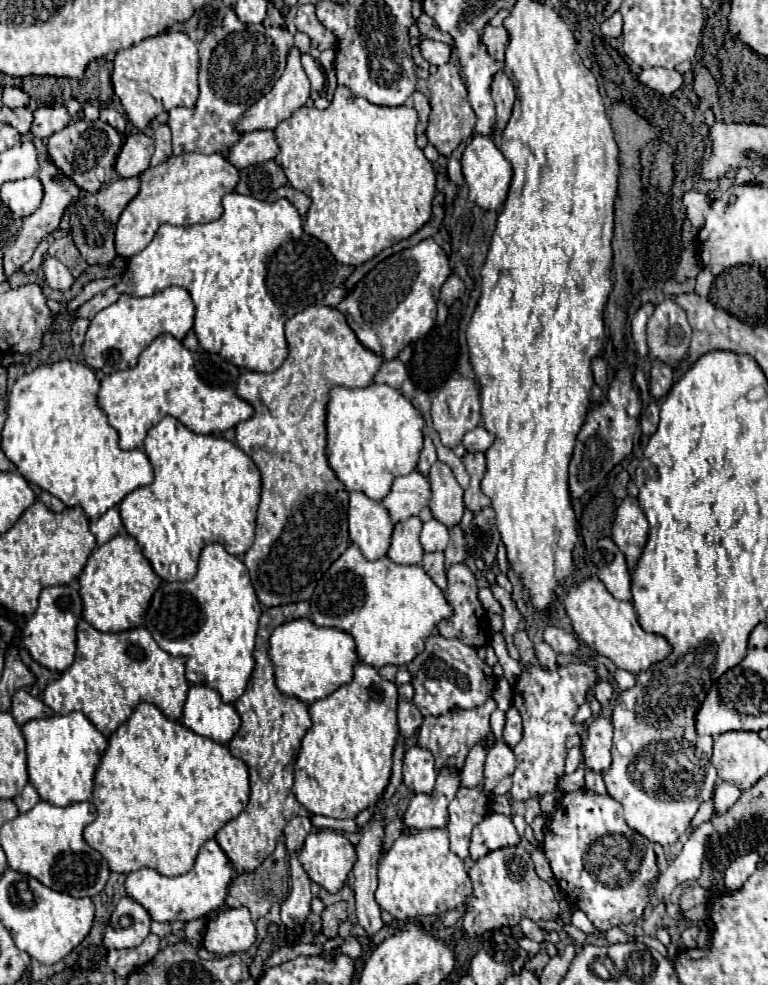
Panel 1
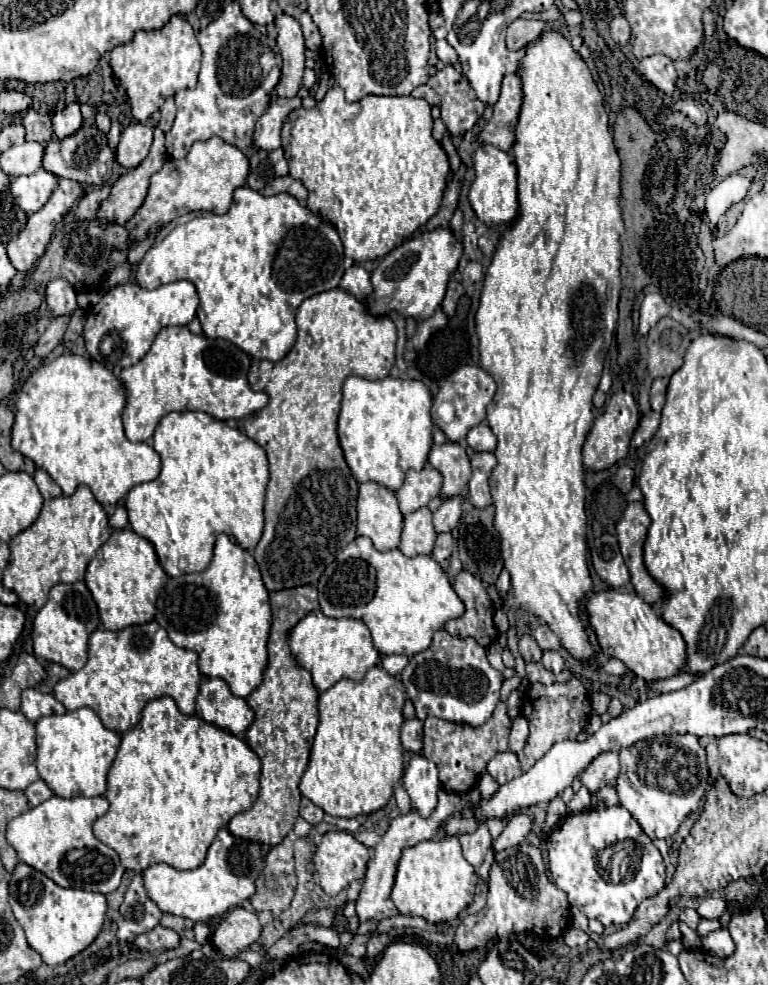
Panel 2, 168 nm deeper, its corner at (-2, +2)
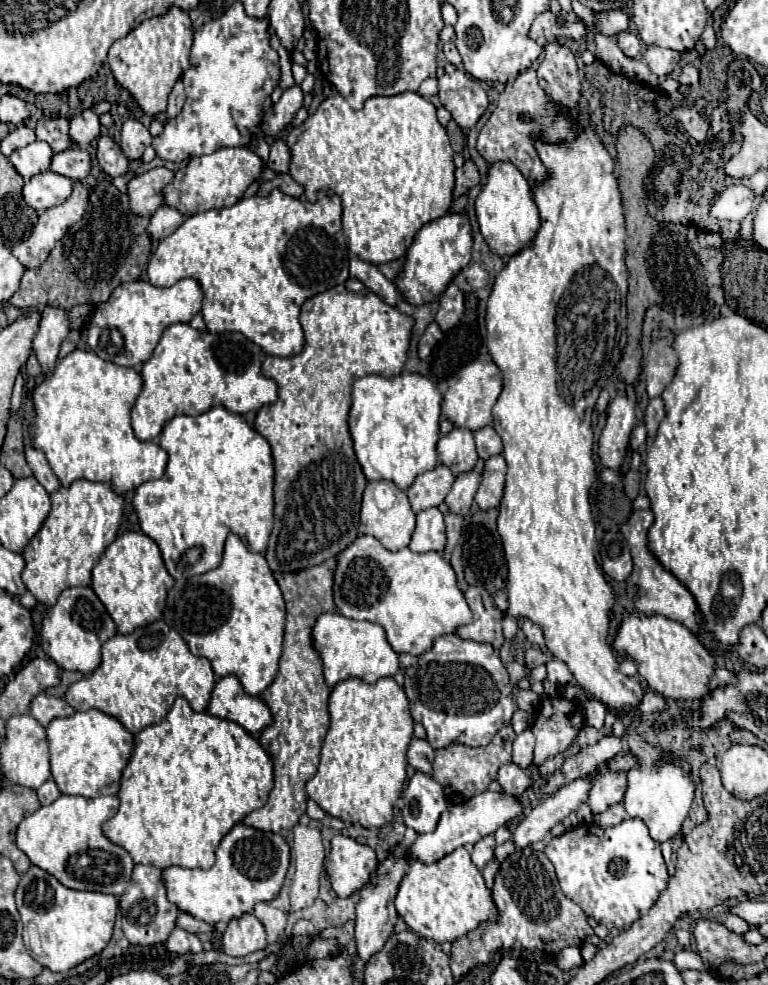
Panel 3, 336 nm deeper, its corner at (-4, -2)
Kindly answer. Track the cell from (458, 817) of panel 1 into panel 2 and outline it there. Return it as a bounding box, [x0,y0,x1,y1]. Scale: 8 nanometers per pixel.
[459,824,493,868]

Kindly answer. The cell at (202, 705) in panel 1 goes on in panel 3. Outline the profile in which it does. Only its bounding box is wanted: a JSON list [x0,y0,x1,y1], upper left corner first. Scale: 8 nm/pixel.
[207,676,271,734]

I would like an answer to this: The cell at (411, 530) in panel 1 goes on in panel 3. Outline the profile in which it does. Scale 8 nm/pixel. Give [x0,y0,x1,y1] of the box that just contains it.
[409,508,445,552]

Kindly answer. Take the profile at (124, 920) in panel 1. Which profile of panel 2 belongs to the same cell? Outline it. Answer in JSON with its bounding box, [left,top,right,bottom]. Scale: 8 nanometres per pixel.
[117,872,163,942]

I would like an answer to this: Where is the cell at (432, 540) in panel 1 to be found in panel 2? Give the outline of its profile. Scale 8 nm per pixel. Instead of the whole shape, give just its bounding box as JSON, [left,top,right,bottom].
[433,494,463,532]

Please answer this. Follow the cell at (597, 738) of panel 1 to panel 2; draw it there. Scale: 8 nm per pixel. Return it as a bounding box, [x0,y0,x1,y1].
[581,752,619,794]

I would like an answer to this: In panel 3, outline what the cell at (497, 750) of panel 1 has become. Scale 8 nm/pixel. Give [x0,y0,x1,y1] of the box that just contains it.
[497,762,531,794]

